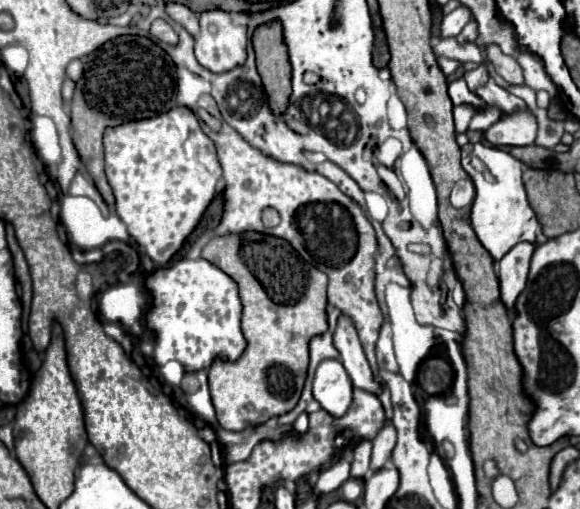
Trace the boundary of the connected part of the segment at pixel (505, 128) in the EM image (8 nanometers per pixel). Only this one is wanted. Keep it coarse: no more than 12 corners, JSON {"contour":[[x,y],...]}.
{"contour":[[518,109],[484,137],[492,145],[532,145],[538,121]]}

